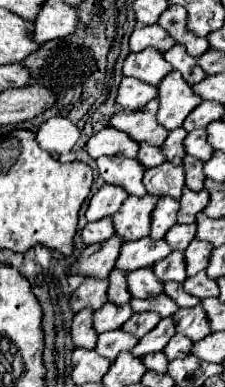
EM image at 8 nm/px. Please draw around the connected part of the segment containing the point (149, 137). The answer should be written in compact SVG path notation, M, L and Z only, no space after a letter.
M152 99L146 107L142 107L140 111L120 111L112 117L110 125L116 129L122 129L124 133L128 133L134 141L142 143L148 141L156 147L162 147L164 139L168 137L168 129L164 129L158 119L158 101Z

